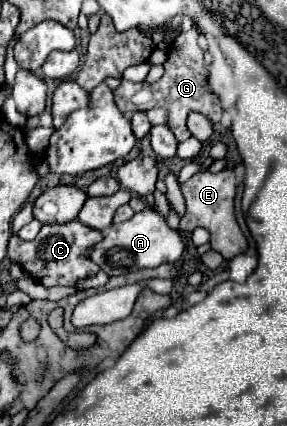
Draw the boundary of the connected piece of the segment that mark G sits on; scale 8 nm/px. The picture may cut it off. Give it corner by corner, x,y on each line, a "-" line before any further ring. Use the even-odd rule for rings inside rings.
193,28
189,32
181,32
167,50
165,60
165,74
157,82
127,82
123,80
121,86
115,90
115,102
121,112
137,112
143,110
143,106
157,106
165,108
167,114
167,126
177,136
179,142
187,140
191,132
187,130
187,116
189,112
223,112
221,102
215,98
215,94
207,88
207,66
205,66
205,50
197,44
199,30
-
201,106
201,108
199,108
-
203,106
209,106
203,110

